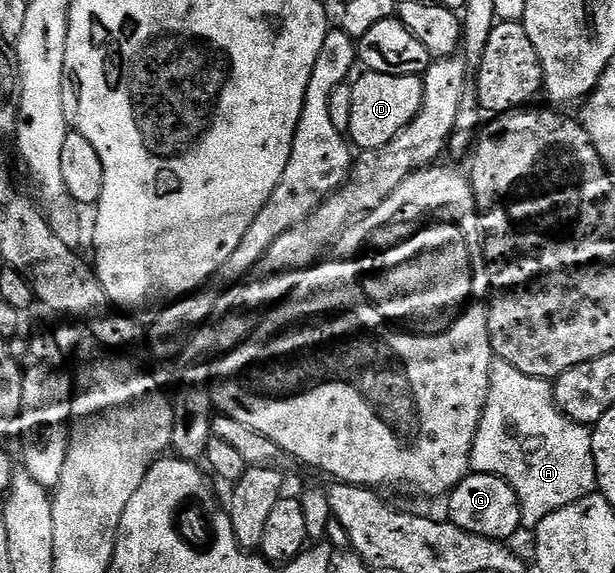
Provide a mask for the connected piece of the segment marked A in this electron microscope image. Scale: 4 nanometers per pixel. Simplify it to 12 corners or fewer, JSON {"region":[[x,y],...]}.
{"region":[[495,359],[475,472],[522,528],[595,495],[587,425],[551,381]]}

